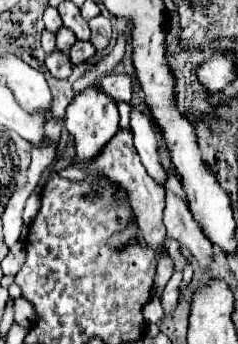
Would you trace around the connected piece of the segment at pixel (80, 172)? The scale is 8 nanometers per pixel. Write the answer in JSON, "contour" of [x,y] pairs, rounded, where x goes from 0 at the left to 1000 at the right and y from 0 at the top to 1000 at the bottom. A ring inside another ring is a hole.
{"contour":[[[504,378],[437,430],[437,442],[387,465],[378,477],[307,477],[244,500],[248,512],[311,526],[345,526],[361,517],[361,506],[420,494],[437,500],[462,523],[479,529],[513,529],[513,541],[529,541],[529,552],[546,552],[546,576],[563,576],[563,622],[580,634],[580,657],[597,669],[597,692],[605,703],[655,727],[655,733],[697,733],[697,709],[706,709],[706,686],[697,686],[697,657],[681,645],[689,634],[689,547],[672,547],[605,494],[588,453],[555,419],[555,390]]]}

